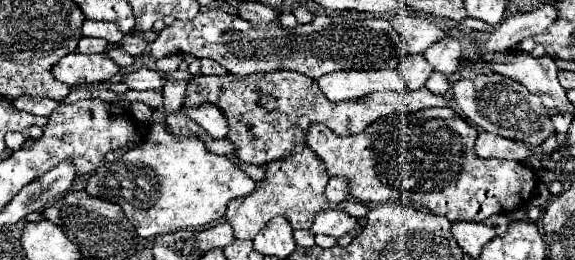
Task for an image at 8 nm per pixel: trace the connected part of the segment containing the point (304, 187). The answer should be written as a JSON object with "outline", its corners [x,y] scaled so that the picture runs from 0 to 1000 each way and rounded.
{"outline":[[[515,565],[511,596],[504,596],[504,612],[490,612],[483,627],[466,627],[463,681],[445,704],[442,742],[431,750],[428,765],[407,765],[397,781],[393,842],[407,881],[407,912],[410,919],[442,919],[442,904],[466,858],[466,842],[473,842],[480,827],[497,835],[511,881],[539,881],[550,827],[560,812],[570,812],[570,804],[591,804],[619,842],[633,842],[640,827],[640,796],[623,773],[602,765],[591,788],[577,788],[574,773],[567,773],[563,719],[567,719],[570,688],[574,681],[567,673],[567,642],[563,642],[560,612],[553,612],[539,565]]]}

